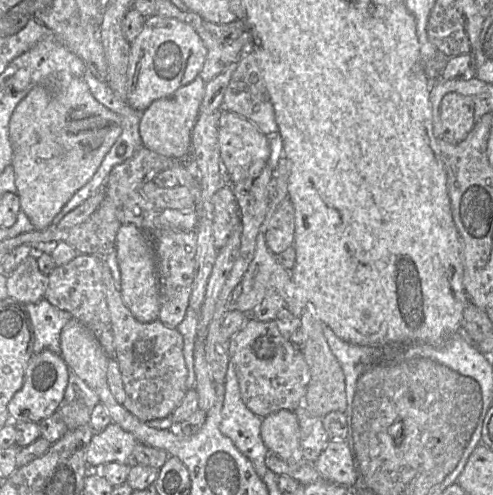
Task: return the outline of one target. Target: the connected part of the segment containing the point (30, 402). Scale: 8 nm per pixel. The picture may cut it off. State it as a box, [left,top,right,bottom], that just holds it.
[8,349,69,422]

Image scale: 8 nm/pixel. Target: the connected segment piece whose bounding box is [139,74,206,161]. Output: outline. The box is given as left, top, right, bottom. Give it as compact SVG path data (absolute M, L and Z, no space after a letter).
M199 74L194 80L179 87L171 95L154 100L141 116L139 131L143 146L177 161L185 161L189 158L192 129L200 113L205 84Z

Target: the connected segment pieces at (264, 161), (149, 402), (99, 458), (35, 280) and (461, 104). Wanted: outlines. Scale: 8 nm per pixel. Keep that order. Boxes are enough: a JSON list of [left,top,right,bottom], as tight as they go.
[[218,109,271,183],[102,266,188,422],[85,422,138,471],[7,254,48,304],[439,92,475,144]]

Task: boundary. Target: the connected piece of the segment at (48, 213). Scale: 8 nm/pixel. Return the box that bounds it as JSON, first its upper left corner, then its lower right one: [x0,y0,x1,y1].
[9,78,121,231]

